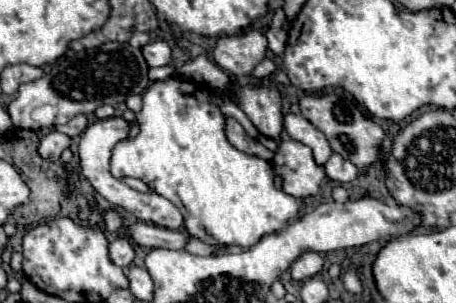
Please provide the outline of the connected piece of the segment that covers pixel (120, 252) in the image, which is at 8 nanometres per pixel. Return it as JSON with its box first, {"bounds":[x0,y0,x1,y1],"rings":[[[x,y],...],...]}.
{"bounds":[109,236,135,266],"rings":[[[121,236],[115,242],[111,242],[109,244],[109,256],[117,266],[129,266],[135,258],[135,250],[133,250],[129,238]]]}

